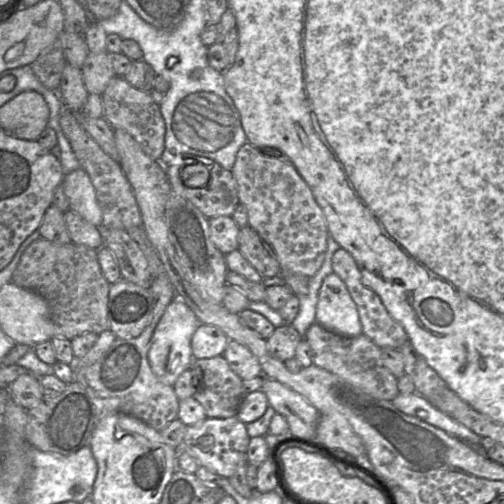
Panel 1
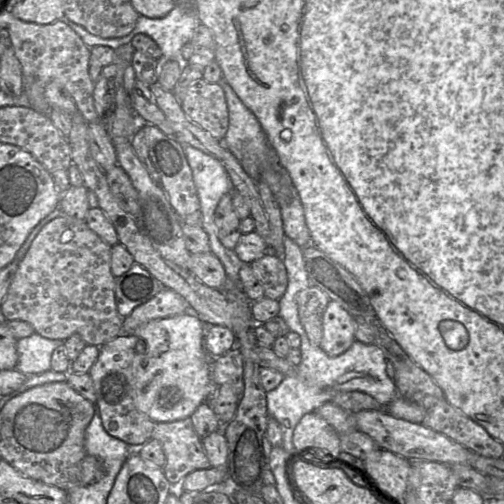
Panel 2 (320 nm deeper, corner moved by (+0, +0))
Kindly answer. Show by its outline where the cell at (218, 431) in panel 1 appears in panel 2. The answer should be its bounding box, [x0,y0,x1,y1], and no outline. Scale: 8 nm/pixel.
[151,418,211,488]

